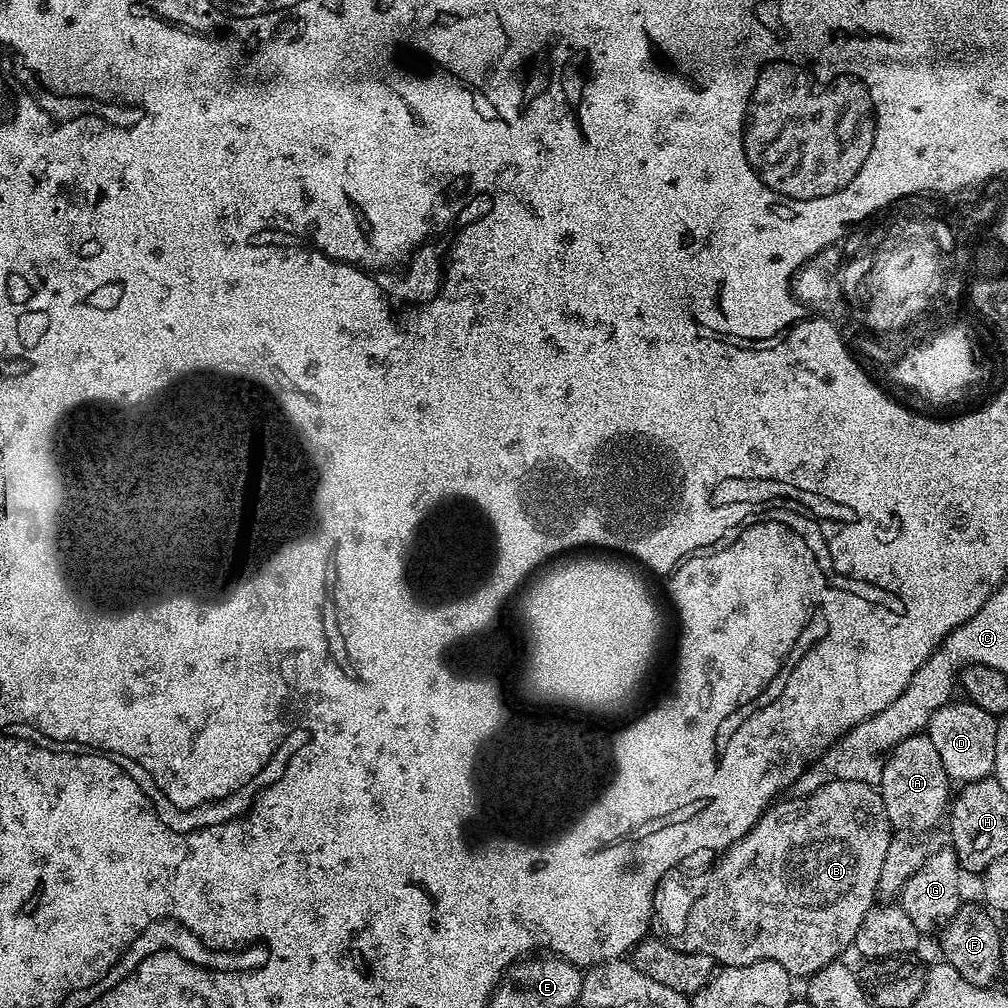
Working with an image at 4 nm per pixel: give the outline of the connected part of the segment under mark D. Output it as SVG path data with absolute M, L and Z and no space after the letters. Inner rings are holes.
M949 702L944 704L934 715L928 720L926 735L932 739L938 755L942 757L942 766L946 770L949 781L956 782L960 780L961 785L969 784L975 780L987 780L993 775L995 766L995 732L997 725L997 717L991 716L986 710L982 710L971 702L963 702L964 704L956 704L957 702Z

